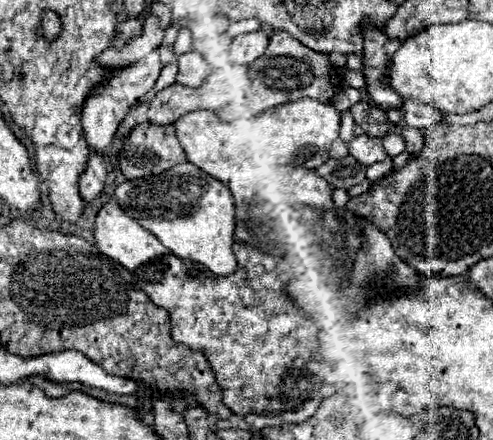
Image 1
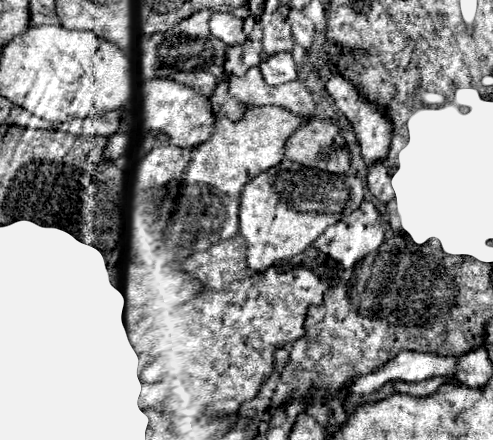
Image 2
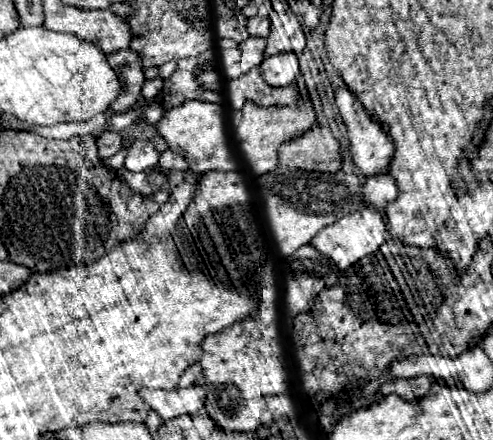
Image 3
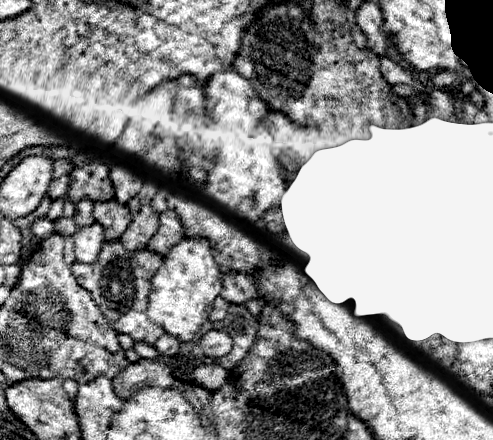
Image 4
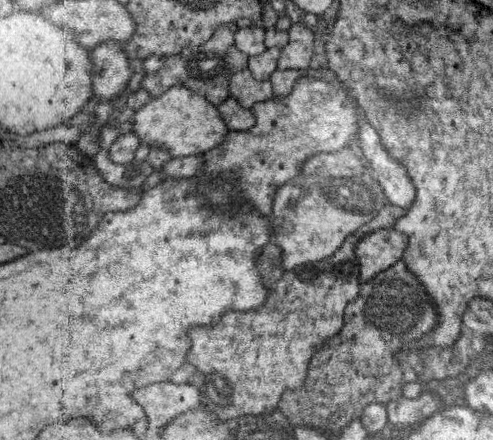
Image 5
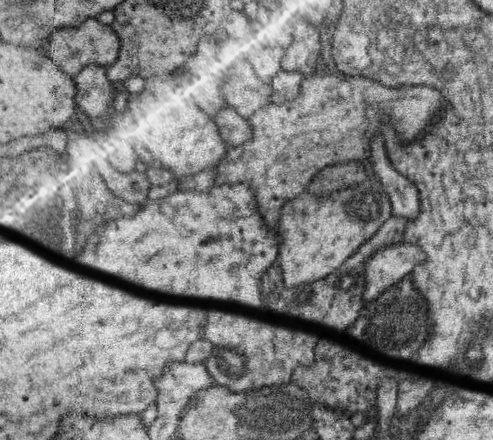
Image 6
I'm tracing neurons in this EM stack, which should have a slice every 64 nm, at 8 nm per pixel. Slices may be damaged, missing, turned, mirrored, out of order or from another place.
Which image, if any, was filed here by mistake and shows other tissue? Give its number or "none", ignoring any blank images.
none

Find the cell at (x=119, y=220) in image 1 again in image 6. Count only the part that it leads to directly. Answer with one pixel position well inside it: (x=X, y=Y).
(x=393, y=264)

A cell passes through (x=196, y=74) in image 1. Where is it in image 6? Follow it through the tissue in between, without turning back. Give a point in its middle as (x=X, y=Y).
(x=285, y=88)

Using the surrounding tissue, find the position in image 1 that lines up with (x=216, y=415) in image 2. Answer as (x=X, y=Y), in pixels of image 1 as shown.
(x=253, y=418)

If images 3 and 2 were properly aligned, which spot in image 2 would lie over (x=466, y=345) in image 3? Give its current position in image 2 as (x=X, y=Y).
(x=468, y=348)

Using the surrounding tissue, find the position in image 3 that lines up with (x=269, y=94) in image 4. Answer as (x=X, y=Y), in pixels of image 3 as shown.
(x=355, y=274)

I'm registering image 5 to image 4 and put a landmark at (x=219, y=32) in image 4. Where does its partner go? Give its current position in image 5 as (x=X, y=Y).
(x=433, y=249)

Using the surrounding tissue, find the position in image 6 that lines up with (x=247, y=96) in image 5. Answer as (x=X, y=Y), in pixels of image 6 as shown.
(x=251, y=105)

